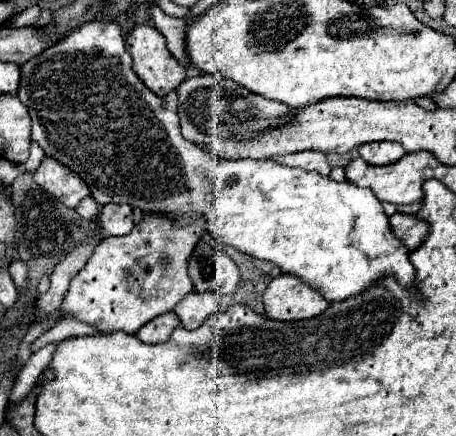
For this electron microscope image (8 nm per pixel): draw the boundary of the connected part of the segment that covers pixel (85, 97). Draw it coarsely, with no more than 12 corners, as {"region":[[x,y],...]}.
{"region":[[95,20],[21,66],[97,204],[203,218],[329,302],[409,250],[367,188],[187,142]]}

